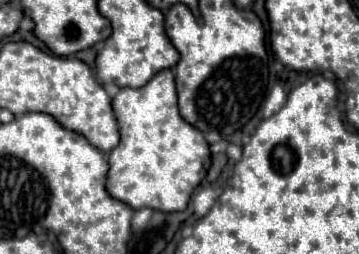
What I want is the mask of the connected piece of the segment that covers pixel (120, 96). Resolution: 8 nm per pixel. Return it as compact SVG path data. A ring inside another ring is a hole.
M165 69L157 73L145 87L133 89L123 87L113 97L113 113L119 123L121 143L109 153L109 171L107 171L107 183L105 189L111 197L127 203L131 209L159 209L159 211L183 211L189 203L189 197L193 189L201 183L207 159L211 157L207 141L199 129L193 125L187 125L183 117L179 117L177 109L177 91L175 91L175 75L171 69Z

